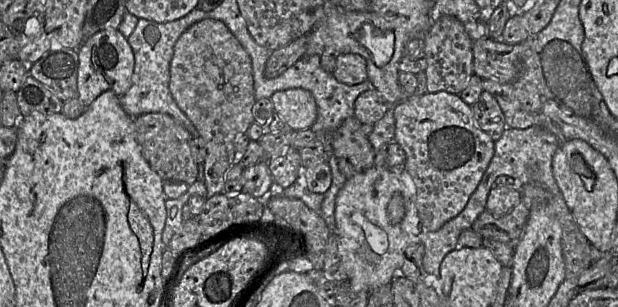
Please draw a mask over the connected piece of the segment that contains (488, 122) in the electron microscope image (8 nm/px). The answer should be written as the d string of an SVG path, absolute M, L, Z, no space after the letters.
M483 91L472 110L478 127L488 134L493 141L497 141L506 129L504 114L495 99L487 91Z

